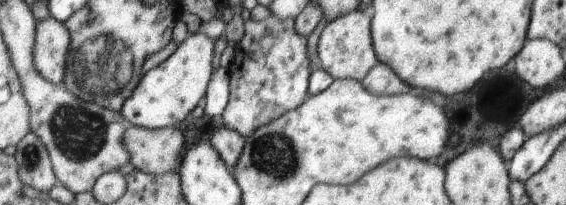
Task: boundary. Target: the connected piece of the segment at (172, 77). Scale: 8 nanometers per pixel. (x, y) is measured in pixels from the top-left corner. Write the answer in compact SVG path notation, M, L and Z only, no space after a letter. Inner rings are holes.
M190 34L170 58L144 74L136 89L123 101L121 116L133 126L146 129L175 128L205 97L211 75L215 40L204 34Z

